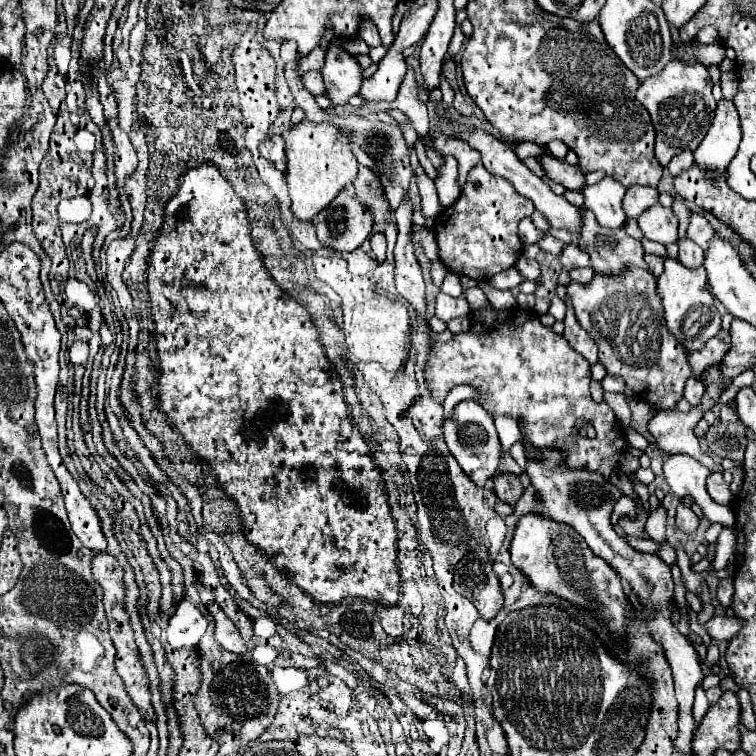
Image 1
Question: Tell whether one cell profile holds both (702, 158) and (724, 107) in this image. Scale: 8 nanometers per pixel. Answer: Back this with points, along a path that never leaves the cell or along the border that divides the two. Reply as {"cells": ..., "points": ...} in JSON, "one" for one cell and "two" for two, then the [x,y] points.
{"cells":"one","points":[[716,133]]}

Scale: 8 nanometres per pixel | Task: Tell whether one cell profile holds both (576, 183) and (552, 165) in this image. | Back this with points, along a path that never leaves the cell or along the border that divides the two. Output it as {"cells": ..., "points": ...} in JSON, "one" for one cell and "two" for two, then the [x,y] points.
{"cells":"one","points":[[564,175]]}

